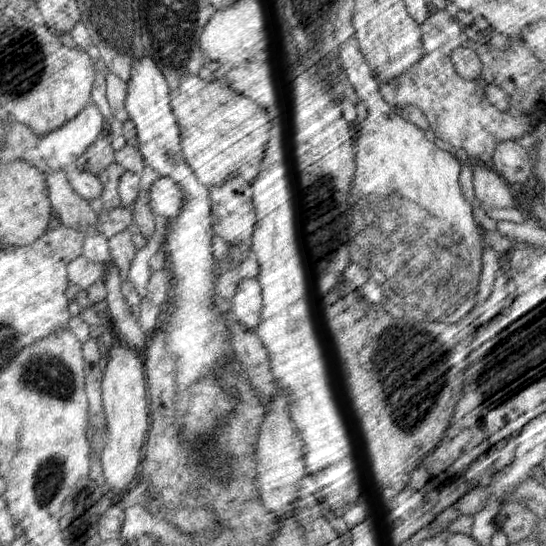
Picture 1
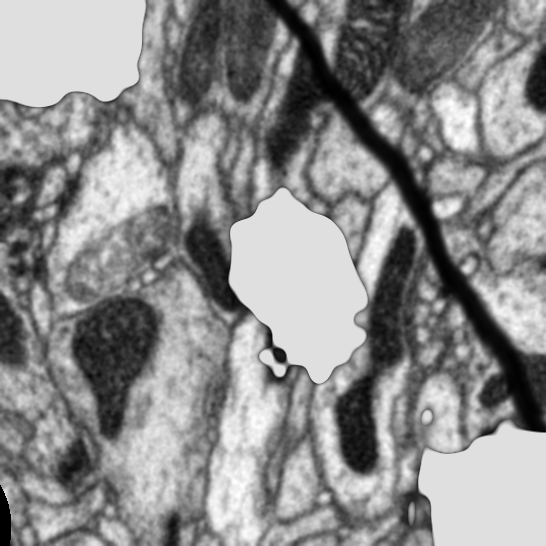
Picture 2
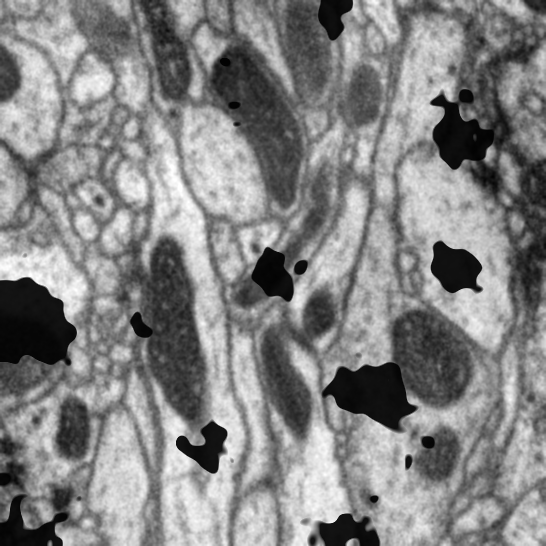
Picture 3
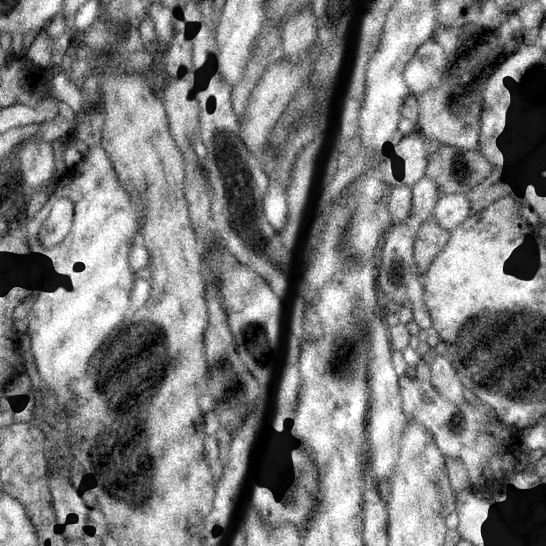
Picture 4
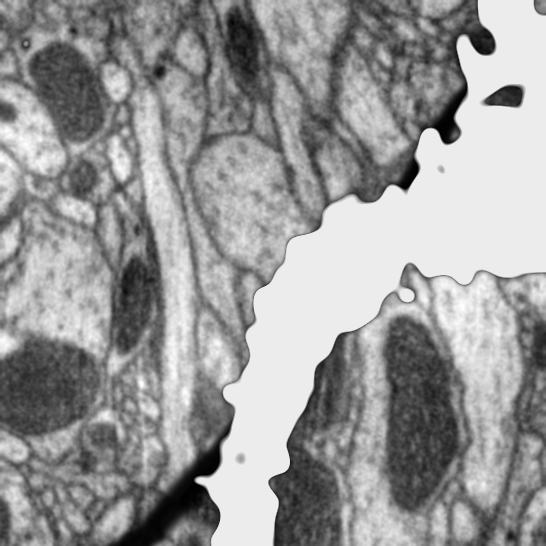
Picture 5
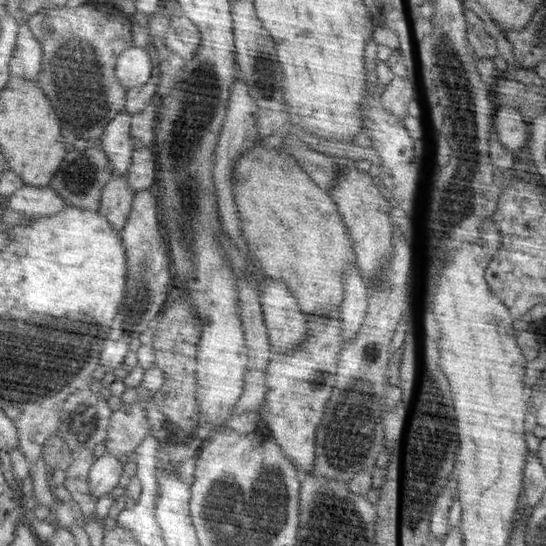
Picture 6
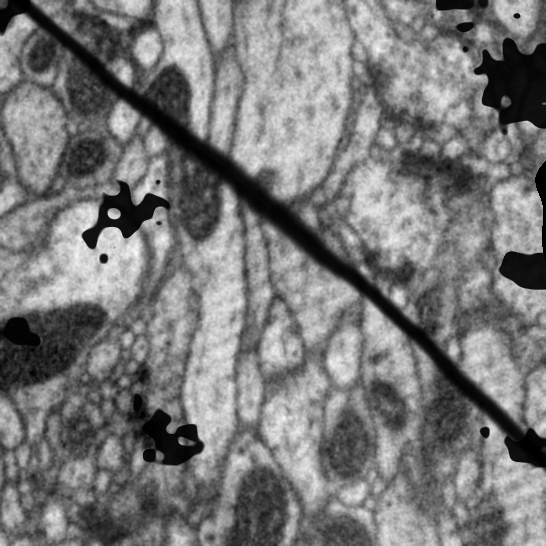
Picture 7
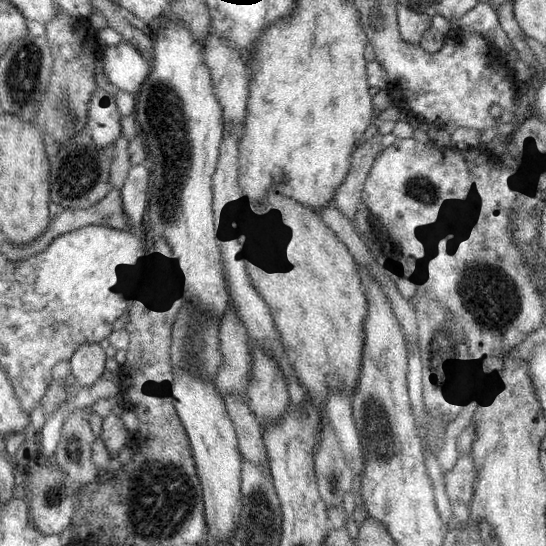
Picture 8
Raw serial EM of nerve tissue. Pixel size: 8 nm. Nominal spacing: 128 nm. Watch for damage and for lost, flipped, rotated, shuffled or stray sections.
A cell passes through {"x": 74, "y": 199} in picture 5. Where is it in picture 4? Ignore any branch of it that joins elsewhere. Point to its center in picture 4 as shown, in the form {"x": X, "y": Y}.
{"x": 450, "y": 212}

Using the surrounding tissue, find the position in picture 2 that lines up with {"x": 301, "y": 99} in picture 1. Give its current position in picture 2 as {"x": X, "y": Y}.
{"x": 225, "y": 75}

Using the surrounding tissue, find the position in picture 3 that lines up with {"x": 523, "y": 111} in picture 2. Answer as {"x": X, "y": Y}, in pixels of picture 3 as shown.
{"x": 18, "y": 95}

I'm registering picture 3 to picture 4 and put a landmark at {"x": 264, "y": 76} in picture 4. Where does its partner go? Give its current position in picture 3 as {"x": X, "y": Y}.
{"x": 299, "y": 70}

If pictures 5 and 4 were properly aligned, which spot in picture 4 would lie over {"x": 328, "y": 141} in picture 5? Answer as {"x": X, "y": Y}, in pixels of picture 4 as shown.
{"x": 252, "y": 127}

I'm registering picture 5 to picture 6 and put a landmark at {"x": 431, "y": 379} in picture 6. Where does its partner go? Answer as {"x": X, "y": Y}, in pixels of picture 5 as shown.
{"x": 438, "y": 376}

